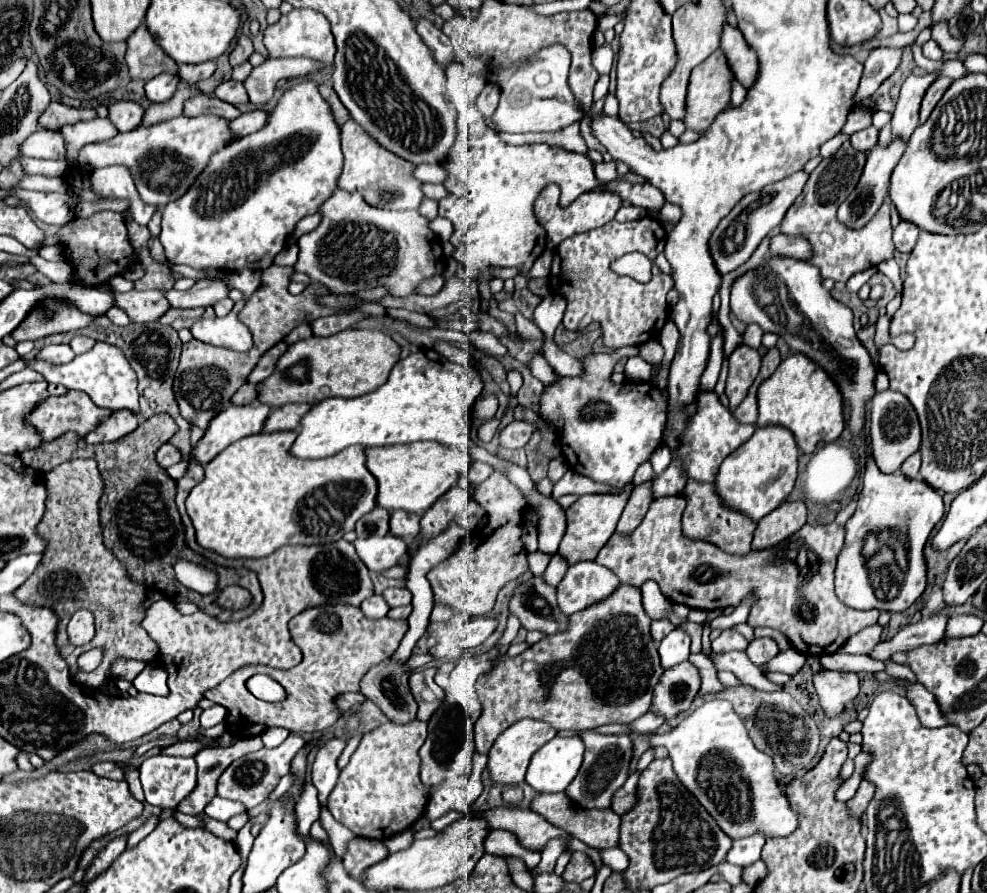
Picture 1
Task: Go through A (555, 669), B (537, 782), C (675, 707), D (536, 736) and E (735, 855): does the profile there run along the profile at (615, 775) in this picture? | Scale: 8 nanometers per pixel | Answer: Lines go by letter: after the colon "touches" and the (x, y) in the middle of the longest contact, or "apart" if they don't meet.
A: touches (587, 729)
B: touches (581, 763)
C: apart
D: apart
E: apart

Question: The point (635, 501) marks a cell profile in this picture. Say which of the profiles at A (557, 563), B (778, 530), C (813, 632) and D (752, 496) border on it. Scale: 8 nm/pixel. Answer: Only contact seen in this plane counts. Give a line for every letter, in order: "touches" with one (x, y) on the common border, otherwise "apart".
A: apart
B: apart
C: touches (638, 524)
D: apart

